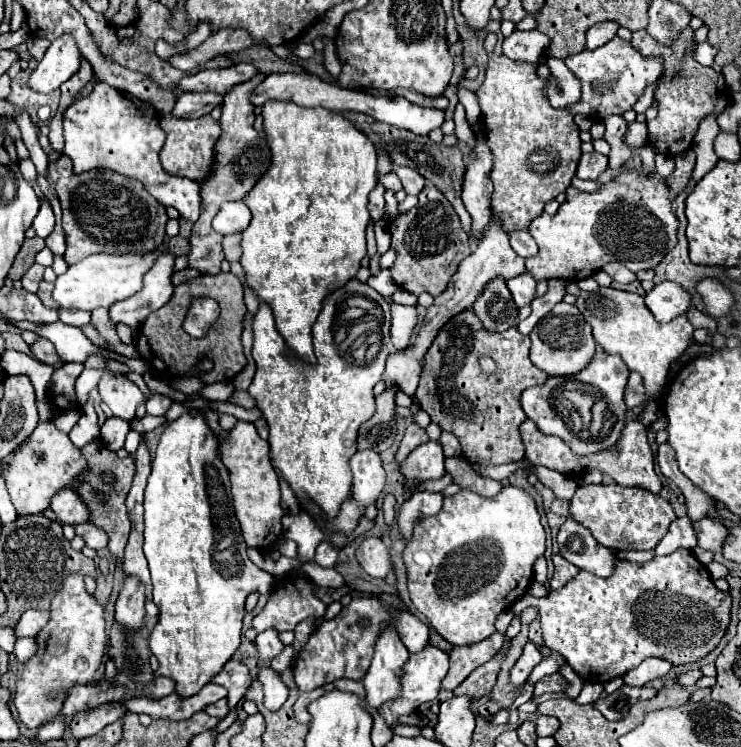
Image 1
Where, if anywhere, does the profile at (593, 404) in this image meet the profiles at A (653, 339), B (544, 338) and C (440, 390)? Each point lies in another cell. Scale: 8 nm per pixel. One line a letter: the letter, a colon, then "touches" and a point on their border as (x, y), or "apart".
A: touches (620, 358)
B: touches (575, 372)
C: touches (524, 389)

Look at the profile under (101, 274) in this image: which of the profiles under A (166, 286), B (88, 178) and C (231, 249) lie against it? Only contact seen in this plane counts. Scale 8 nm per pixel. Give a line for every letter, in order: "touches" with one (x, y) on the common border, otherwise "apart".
A: touches (140, 287)
B: touches (112, 254)
C: apart

